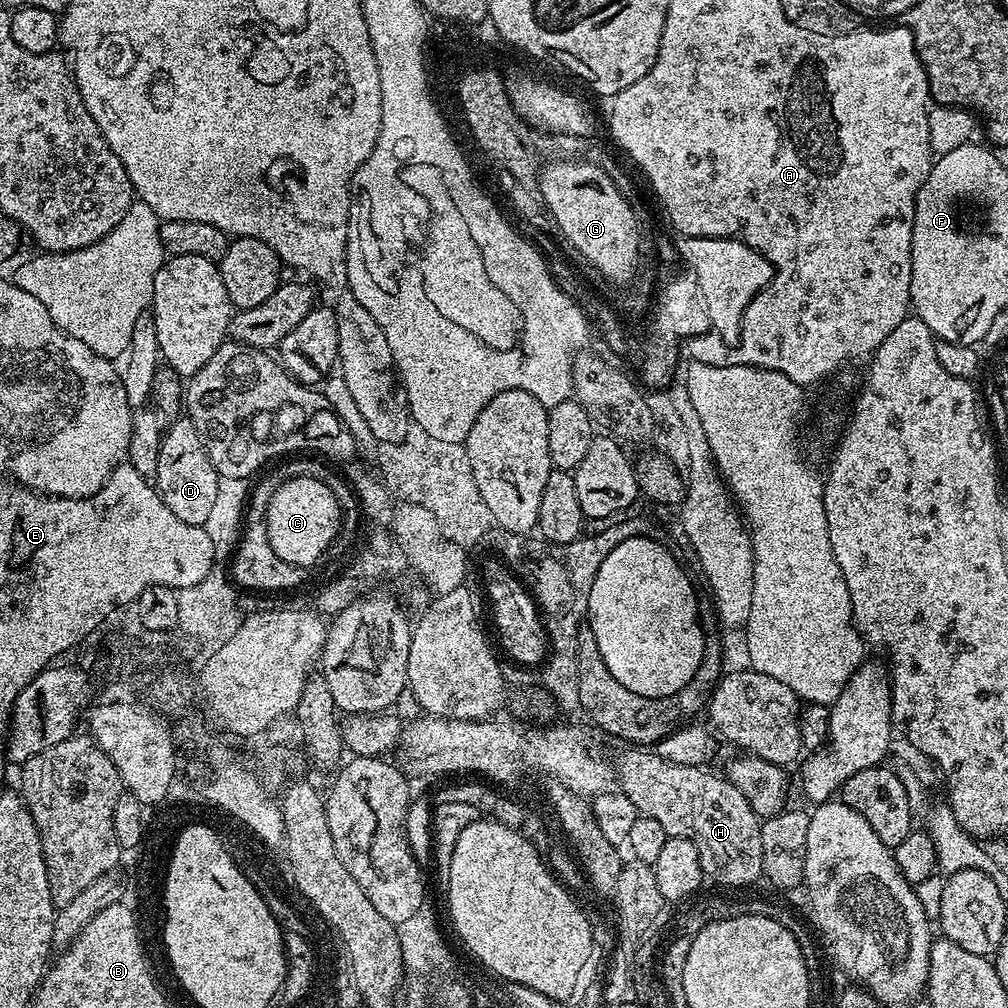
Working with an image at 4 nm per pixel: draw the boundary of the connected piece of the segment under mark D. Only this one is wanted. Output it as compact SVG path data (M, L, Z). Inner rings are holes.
M187 418L173 419L173 424L163 429L158 450L157 474L154 487L166 506L174 510L177 518L187 524L205 524L213 517L213 505L217 501L220 475L210 462L210 454L198 434L198 426Z

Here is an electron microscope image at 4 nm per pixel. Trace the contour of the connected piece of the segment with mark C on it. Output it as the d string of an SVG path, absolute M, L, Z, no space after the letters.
M294 476L284 483L279 490L274 494L274 498L268 507L268 521L266 522L266 530L270 534L270 546L274 546L274 554L278 554L278 558L282 558L282 562L290 562L295 568L305 570L311 569L311 564L316 564L324 556L324 551L332 544L332 539L336 536L336 531L340 528L340 504L336 501L336 496L332 493L333 485L327 480L319 480L313 476Z

